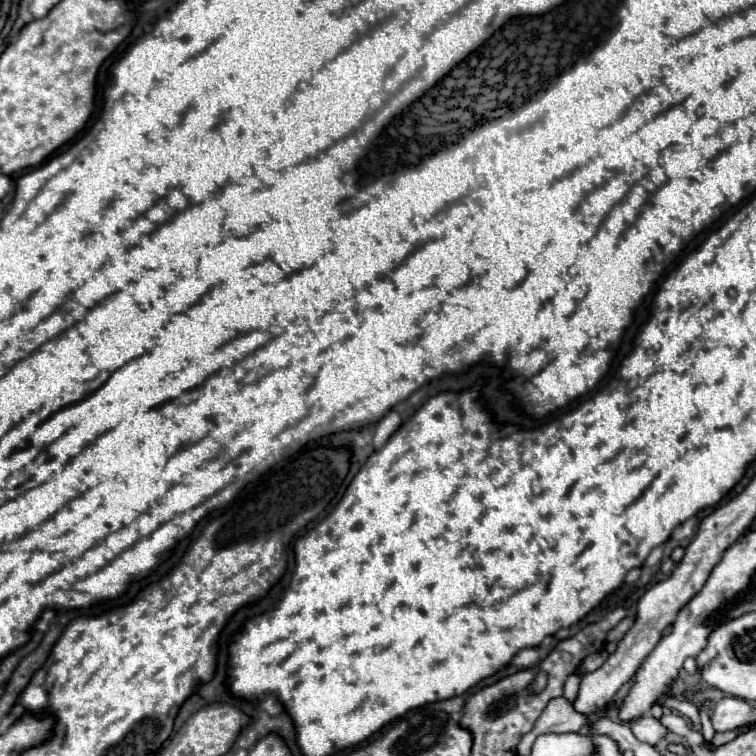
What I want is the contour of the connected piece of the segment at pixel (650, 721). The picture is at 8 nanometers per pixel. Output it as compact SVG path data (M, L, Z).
M643 715L641 719L637 719L633 725L633 735L643 741L643 743L649 743L649 745L657 745L661 739L667 737L669 729L657 719L657 717L651 717L651 715Z

